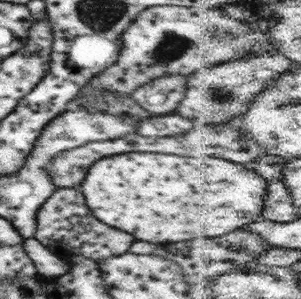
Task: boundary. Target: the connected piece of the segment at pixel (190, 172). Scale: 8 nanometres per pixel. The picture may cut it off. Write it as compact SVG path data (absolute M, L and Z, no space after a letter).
M121 153L121 155L113 155L101 161L95 161L95 165L91 165L91 169L87 171L87 177L81 183L83 187L83 195L87 201L87 207L91 209L91 213L111 225L117 227L121 231L127 231L131 235L135 235L135 239L139 241L147 241L147 243L175 243L175 241L187 241L187 239L195 239L195 237L221 237L221 235L229 235L231 231L237 231L239 227L245 227L247 223L253 223L259 219L259 215L266 212L266 199L270 195L270 183L265 177L261 177L257 171L249 171L245 165L221 159L221 157L175 157L175 155L163 155L163 153Z

